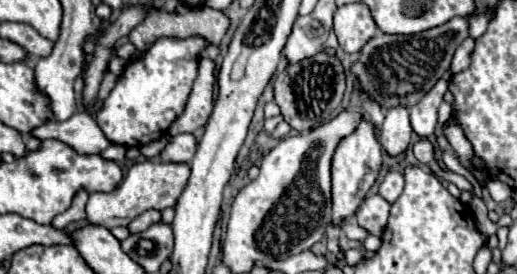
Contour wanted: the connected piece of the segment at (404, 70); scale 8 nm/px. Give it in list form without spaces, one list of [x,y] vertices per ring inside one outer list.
[[[456,16],[444,26],[436,26],[414,36],[390,36],[378,32],[358,52],[358,60],[352,62],[348,74],[354,80],[358,80],[362,92],[368,92],[370,100],[380,104],[382,110],[390,110],[390,106],[412,108],[422,100],[424,94],[428,94],[434,88],[442,74],[450,70],[450,62],[456,48],[462,44],[462,40],[470,36],[468,22],[470,18]]]

